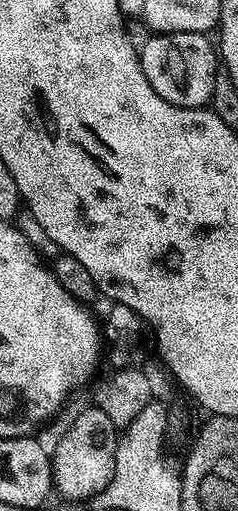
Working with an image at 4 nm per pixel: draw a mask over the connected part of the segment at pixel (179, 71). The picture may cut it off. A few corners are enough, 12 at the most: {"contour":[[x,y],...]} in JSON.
{"contour":[[198,31],[155,33],[139,60],[165,101],[207,107],[217,51]]}

